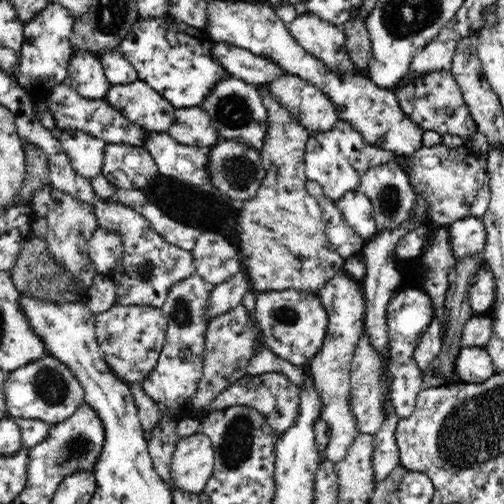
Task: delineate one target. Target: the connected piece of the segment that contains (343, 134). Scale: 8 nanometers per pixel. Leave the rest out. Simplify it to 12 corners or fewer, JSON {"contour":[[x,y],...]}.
{"contour":[[344,120],[306,143],[305,175],[335,201],[395,158]]}

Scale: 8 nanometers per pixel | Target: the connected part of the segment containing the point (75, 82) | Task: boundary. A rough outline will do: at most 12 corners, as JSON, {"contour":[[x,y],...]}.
{"contour":[[72,52],[65,82],[80,96],[104,99],[112,85],[99,59]]}

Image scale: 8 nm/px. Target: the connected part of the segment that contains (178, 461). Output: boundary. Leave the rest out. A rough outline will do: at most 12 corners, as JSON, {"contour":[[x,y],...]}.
{"contour":[[204,433],[180,438],[171,485],[199,495],[214,472]]}

